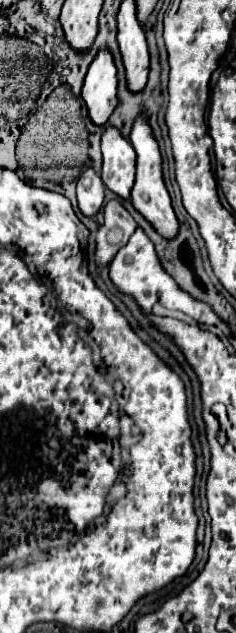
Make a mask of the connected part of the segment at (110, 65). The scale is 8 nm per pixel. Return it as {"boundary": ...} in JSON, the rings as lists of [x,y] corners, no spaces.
{"boundary":[[[101,48],[93,58],[81,98],[87,104],[87,112],[97,126],[103,126],[117,106],[117,68],[109,48]]]}

